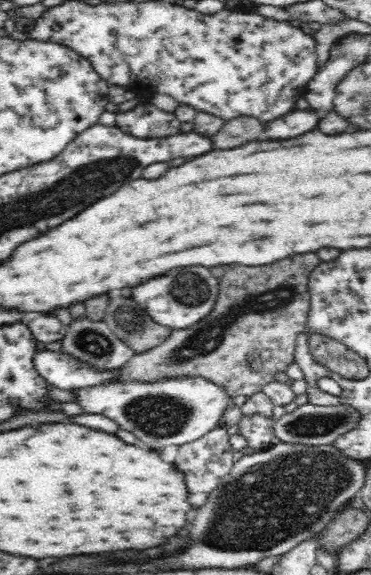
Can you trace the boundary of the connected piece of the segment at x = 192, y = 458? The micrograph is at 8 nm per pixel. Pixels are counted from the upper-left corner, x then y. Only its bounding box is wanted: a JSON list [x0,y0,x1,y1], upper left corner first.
[175,426,234,492]

